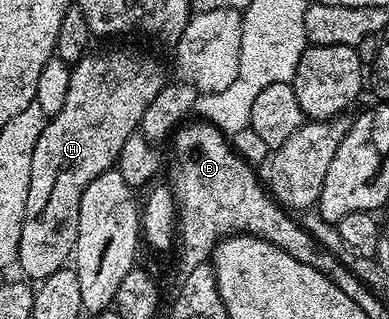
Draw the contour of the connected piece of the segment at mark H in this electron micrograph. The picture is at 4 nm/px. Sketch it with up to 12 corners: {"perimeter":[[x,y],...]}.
{"perimeter":[[90,51],[28,154],[16,264],[66,268],[91,179],[167,83],[141,53]]}

